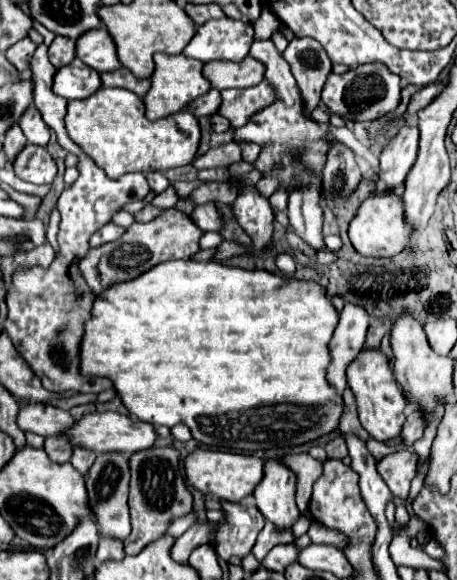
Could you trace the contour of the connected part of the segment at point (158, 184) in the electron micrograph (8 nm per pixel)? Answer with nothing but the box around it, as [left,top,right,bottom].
[146,172,170,192]

